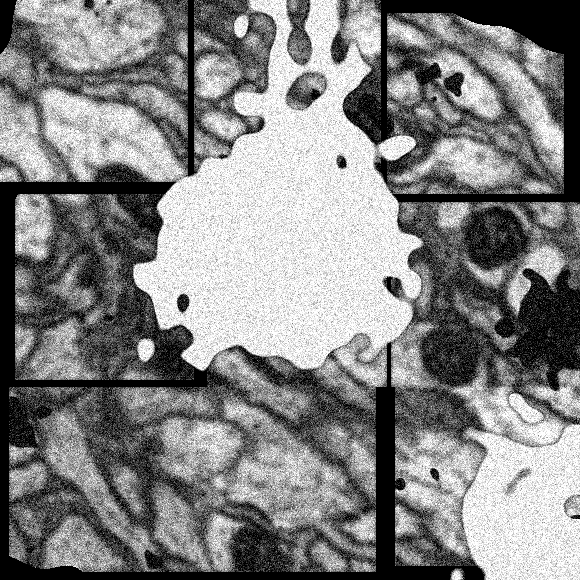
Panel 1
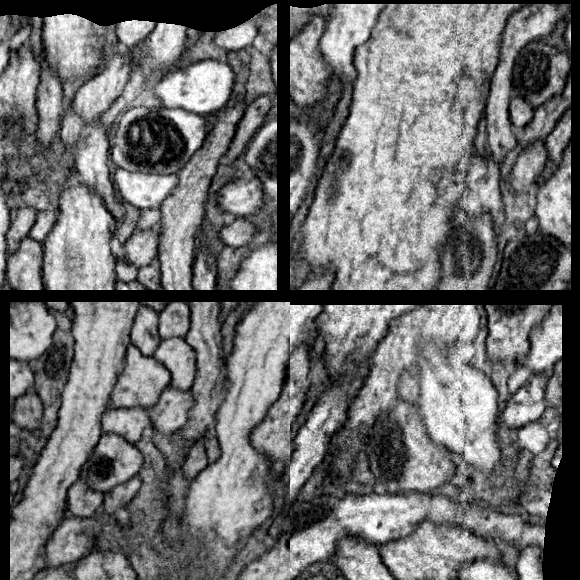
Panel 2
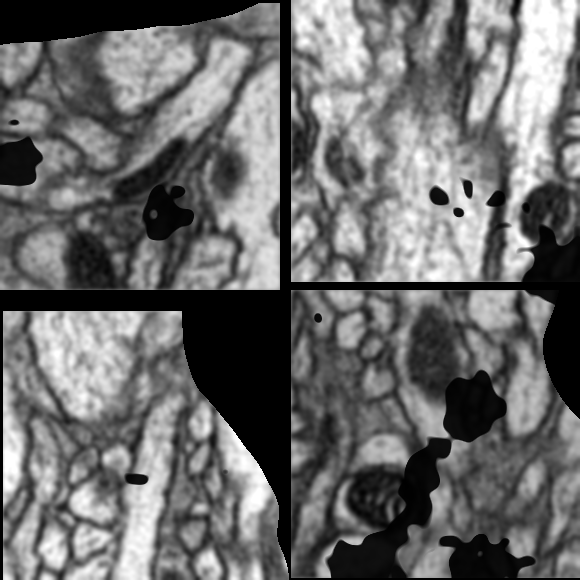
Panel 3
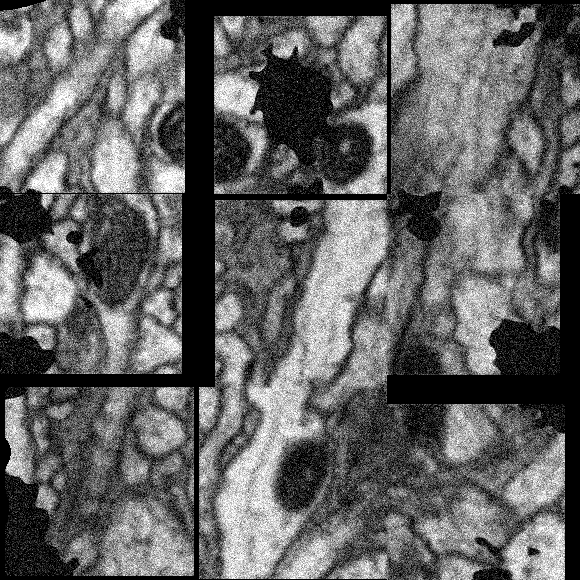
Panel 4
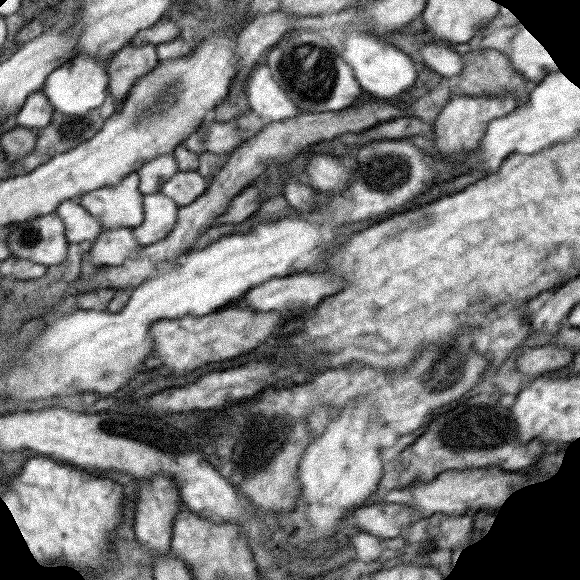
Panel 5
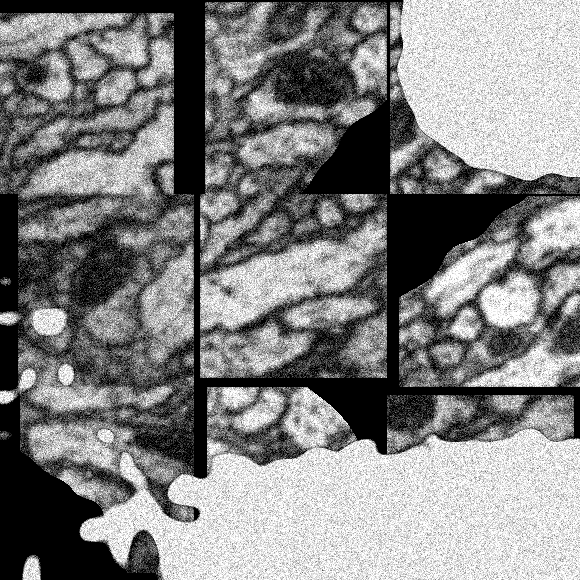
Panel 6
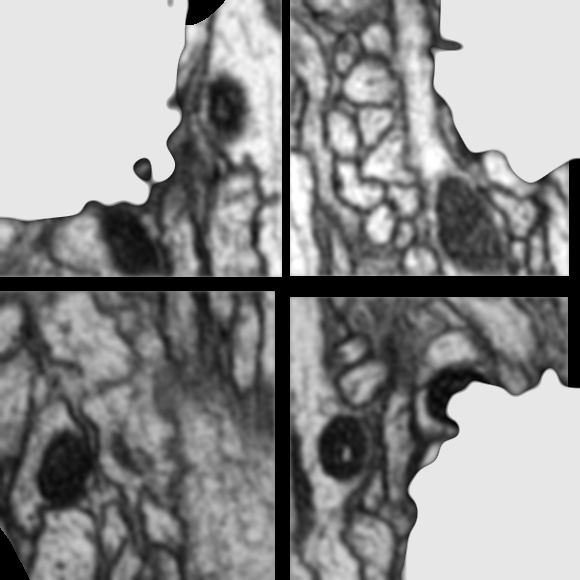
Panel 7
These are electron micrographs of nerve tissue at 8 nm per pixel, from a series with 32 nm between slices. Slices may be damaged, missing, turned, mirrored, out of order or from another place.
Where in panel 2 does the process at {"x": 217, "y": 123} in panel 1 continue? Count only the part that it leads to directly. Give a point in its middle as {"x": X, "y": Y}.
{"x": 173, "y": 413}

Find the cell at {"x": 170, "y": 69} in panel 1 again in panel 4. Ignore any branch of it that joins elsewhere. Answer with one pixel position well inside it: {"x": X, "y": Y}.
{"x": 164, "y": 471}

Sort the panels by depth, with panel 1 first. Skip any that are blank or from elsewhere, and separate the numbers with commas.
1, 4, 7, 3, 6, 5, 2

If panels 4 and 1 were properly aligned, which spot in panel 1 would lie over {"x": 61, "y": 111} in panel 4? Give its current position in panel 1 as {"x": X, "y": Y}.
{"x": 537, "y": 130}

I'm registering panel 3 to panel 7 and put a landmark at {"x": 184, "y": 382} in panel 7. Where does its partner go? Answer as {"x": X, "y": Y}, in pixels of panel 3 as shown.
{"x": 416, "y": 110}

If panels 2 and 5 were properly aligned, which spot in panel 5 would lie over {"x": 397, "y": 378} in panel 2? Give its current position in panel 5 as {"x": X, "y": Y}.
{"x": 318, "y": 408}

